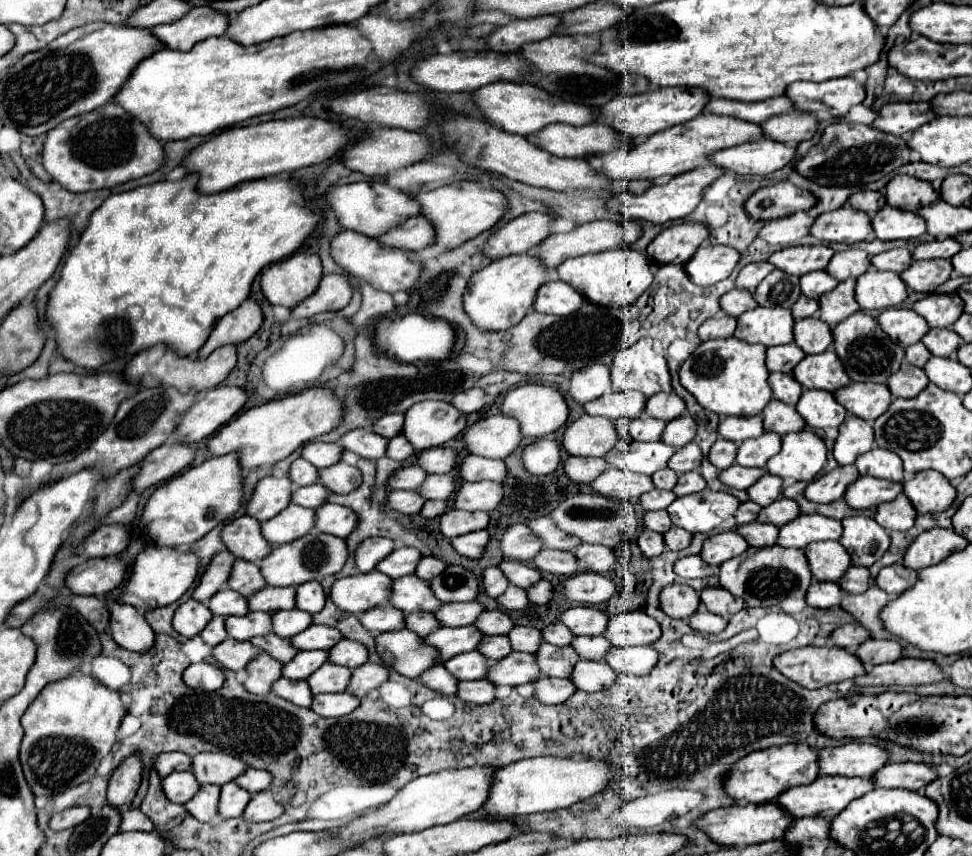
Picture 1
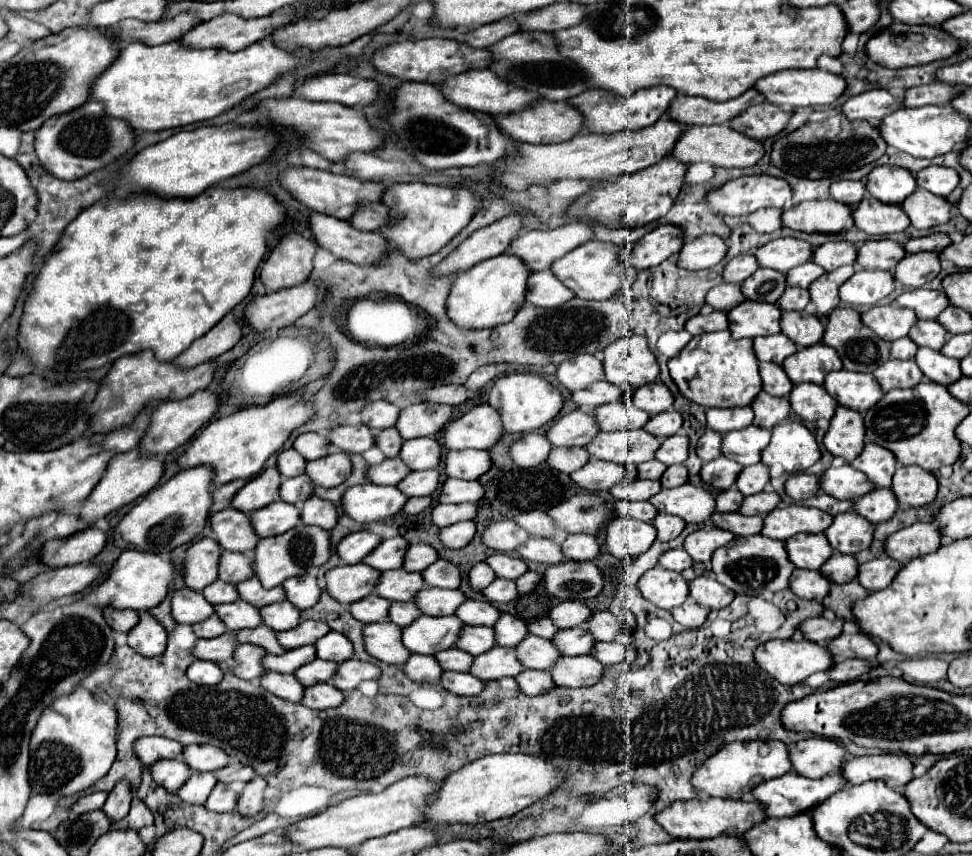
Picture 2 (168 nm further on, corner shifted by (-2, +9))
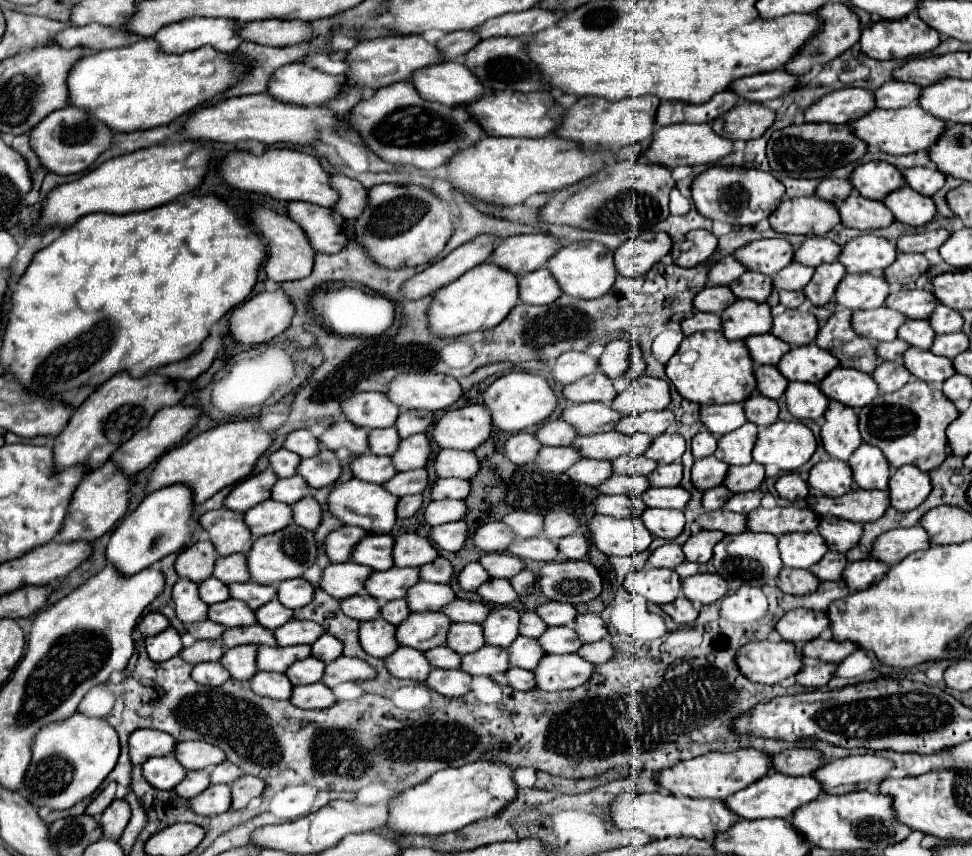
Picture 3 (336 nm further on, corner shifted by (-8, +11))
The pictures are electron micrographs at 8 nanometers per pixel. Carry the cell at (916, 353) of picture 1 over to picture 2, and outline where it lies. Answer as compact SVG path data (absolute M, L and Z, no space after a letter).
M905 336L905 338L899 338L899 340L895 340L893 344L891 344L891 358L899 358L899 360L911 360L911 358L915 358L915 354L917 354L917 344L909 338L909 336Z

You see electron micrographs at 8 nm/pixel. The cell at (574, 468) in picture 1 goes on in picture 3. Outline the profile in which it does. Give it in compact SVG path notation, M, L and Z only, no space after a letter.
M543 446L539 450L539 456L535 458L535 464L545 472L565 472L579 458L581 458L581 454L575 452L575 448L571 448L571 446L567 446L567 448Z

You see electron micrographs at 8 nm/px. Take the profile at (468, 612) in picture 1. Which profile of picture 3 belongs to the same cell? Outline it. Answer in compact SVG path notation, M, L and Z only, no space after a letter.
M419 580L415 586L407 590L407 606L411 612L435 612L449 604L455 598L455 592L447 584L433 584Z

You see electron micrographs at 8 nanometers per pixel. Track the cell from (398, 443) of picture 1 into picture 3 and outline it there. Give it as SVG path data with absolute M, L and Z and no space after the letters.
M377 428L369 432L369 450L377 456L391 456L391 452L397 450L401 438L397 434L397 428Z

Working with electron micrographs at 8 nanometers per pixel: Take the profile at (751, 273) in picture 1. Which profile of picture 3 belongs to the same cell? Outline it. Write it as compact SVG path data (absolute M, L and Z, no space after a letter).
M725 256L725 258L721 258L719 262L715 262L715 264L709 268L707 280L709 280L709 284L727 286L727 284L731 284L733 280L737 280L743 272L745 272L743 266L741 266L735 258Z

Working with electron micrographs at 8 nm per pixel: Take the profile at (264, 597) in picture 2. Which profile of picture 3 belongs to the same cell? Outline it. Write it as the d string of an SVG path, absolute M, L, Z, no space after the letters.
M253 580L243 582L243 584L229 584L229 592L231 592L231 598L243 600L251 610L257 610L259 606L267 604L269 600L277 596L275 586L263 586Z

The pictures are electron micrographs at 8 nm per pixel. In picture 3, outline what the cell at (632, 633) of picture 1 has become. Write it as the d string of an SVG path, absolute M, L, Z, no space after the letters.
M579 614L571 626L583 642L597 642L607 636L607 626L599 614Z

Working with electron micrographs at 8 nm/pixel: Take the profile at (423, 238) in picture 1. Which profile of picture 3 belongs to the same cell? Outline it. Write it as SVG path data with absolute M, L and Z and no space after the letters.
M331 174L329 182L331 188L339 194L339 200L333 204L333 210L347 220L357 218L367 204L367 190L361 186L361 182L351 180L343 174Z

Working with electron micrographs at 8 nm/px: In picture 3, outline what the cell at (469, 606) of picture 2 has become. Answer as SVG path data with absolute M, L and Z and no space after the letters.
M455 598L451 604L443 606L439 612L443 612L451 622L483 622L489 614L489 608L481 602L471 602L471 600L461 600Z

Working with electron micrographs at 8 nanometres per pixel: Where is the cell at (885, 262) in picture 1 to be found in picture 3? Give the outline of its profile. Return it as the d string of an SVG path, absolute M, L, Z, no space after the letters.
M873 234L849 240L839 254L839 262L847 268L847 272L883 272L889 264L895 262L895 258L895 244Z

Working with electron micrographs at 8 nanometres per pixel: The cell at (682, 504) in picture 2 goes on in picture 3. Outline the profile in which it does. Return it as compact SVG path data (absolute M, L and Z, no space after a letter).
M675 486L675 488L647 488L647 492L643 492L641 500L647 506L679 508L681 510L689 502L689 492L683 490L681 486Z

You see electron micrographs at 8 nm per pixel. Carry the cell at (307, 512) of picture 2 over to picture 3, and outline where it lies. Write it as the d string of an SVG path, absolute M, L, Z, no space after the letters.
M305 496L299 502L295 502L293 506L293 522L297 526L303 526L307 530L315 530L321 522L321 508L319 504L313 500L313 496Z

